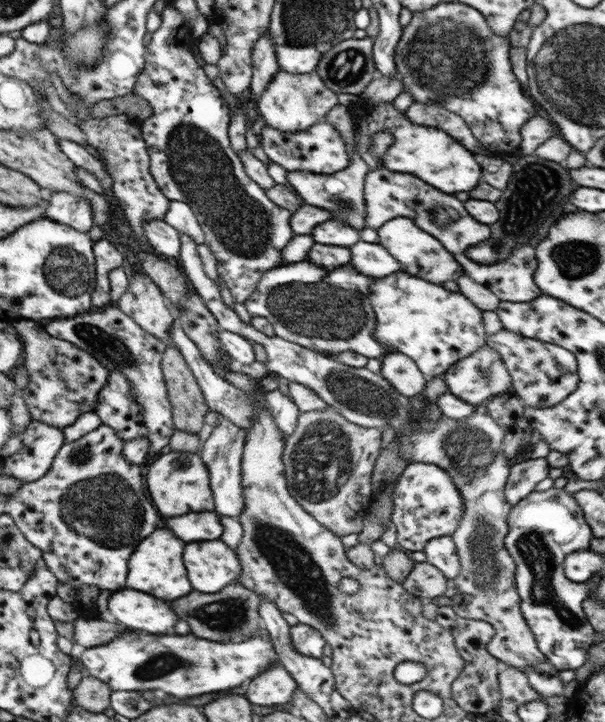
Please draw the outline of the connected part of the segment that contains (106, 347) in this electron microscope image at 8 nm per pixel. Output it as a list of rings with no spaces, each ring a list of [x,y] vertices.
[[[115,304],[88,311],[75,318],[47,320],[43,322],[43,328],[53,337],[71,342],[91,354],[110,373],[120,371],[124,374],[132,388],[130,396],[142,405],[144,422],[149,430],[147,437],[151,441],[151,453],[156,454],[160,448],[168,444],[174,432],[174,410],[166,398],[167,384],[164,384],[163,370],[160,370],[160,360],[163,360],[166,348],[164,342],[160,342],[160,338],[144,331],[130,315],[124,314]]]

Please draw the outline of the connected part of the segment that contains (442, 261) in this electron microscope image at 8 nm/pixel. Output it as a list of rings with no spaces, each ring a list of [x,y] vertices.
[[[398,216],[377,228],[379,243],[400,264],[400,271],[416,275],[426,282],[443,286],[444,282],[456,282],[462,276],[462,266],[445,250],[443,244],[431,234],[424,232],[411,218]]]

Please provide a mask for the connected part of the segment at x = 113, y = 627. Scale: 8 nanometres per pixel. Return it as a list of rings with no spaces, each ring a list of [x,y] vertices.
[[[80,616],[76,618],[73,622],[74,630],[73,630],[73,643],[80,644],[80,646],[84,646],[84,648],[90,648],[95,646],[100,646],[106,644],[116,638],[118,635],[125,633],[126,631],[134,631],[134,630],[124,630],[126,626],[120,623],[108,622],[104,621],[102,618],[89,618]]]

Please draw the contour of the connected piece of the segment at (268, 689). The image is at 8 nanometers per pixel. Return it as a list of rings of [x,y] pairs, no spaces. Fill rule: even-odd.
[[[280,664],[267,668],[250,680],[246,698],[258,706],[286,705],[291,701],[297,682]]]

